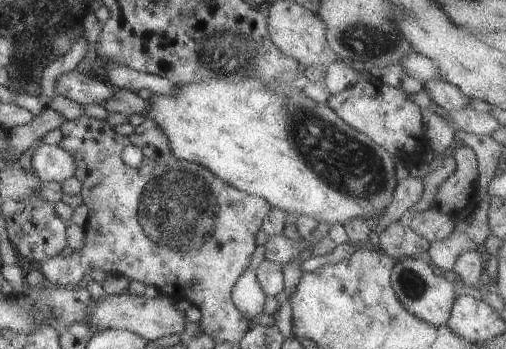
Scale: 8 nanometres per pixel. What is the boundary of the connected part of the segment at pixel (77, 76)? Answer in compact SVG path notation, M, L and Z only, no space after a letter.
M74 68L57 78L55 90L57 95L69 98L83 107L89 104L100 105L101 102L109 100L116 91L105 81L90 78L88 74L81 74Z

